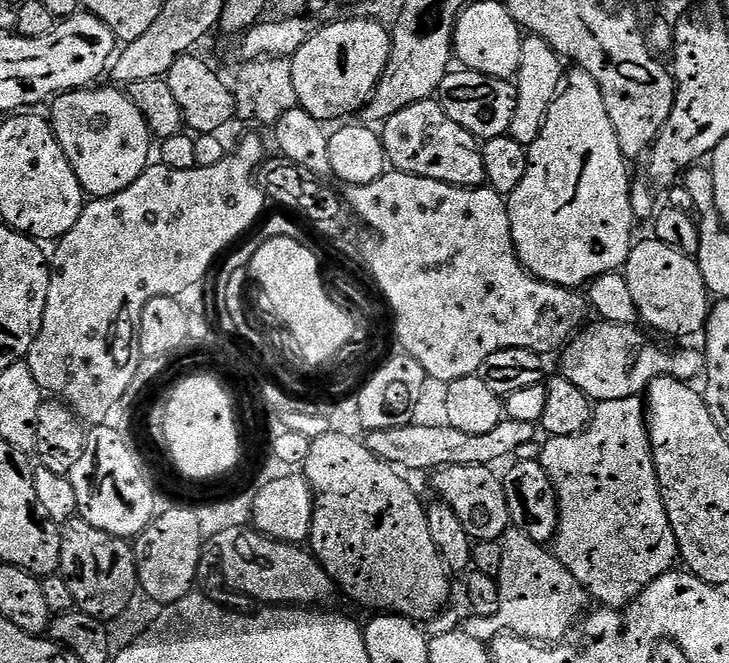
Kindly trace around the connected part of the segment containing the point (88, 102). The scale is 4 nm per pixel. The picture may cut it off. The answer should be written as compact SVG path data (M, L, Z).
M89 86L77 88L74 92L61 92L51 101L50 123L52 129L56 131L56 137L70 166L74 166L74 174L78 174L78 182L84 187L85 193L92 198L113 196L126 190L126 186L133 184L150 167L150 161L153 159L151 156L154 156L154 146L152 150L154 137L142 110L128 96L127 91L116 86L100 87Z

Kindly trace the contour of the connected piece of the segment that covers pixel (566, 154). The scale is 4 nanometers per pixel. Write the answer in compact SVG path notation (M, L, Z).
M573 67L567 73L566 87L550 106L538 138L528 148L528 163L526 178L507 197L516 257L524 269L548 284L573 290L583 289L604 274L620 272L634 247L632 224L637 218L632 212L633 181L628 180L629 161L618 146L602 90L581 68Z

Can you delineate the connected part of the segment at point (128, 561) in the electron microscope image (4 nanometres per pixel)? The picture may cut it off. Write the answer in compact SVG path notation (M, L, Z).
M74 519L63 525L60 572L70 586L75 607L105 622L127 610L131 598L140 588L136 564L137 549L121 536L106 534L90 526L90 522Z

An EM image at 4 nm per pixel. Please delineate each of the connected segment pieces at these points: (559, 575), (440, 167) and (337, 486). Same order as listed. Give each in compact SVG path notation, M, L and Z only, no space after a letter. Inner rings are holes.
M509 527L504 533L502 570L495 577L500 583L502 606L498 606L498 614L493 616L469 615L468 621L462 624L462 630L470 638L491 642L497 636L511 634L552 646L567 637L564 635L568 628L581 623L585 615L584 607L590 604L588 593L578 578L574 578L574 574L562 566L555 551L534 542L534 538L530 538L520 528Z
M439 99L414 102L414 106L406 106L406 110L394 114L382 125L382 139L389 165L397 172L434 178L438 182L446 182L459 188L478 188L486 181L486 162L482 160L481 141L469 134L462 126L458 126L458 122L454 122L454 118L450 118L450 114L444 112Z
M333 430L332 432L328 434L324 434L320 438L314 438L312 440L312 445L310 446L310 458L306 458L306 462L304 465L302 465L302 474L304 477L308 479L310 482L310 486L312 487L312 497L316 499L314 502L314 518L312 519L312 534L310 537L310 551L313 556L316 557L317 560L319 560L321 566L326 570L326 574L328 577L331 578L333 582L335 582L337 585L340 584L342 587L345 588L346 591L349 592L350 595L353 596L354 599L357 600L360 604L365 604L368 608L376 608L372 609L375 610L377 613L380 614L391 614L393 616L405 616L406 618L410 618L411 620L415 620L417 622L425 622L424 620L432 620L435 618L436 615L439 614L440 611L443 610L444 607L448 604L448 599L452 596L452 580L453 577L450 575L450 569L447 564L444 562L444 558L440 551L438 550L438 546L434 544L434 538L430 536L430 526L428 525L428 514L426 511L426 504L425 501L420 501L418 497L416 497L416 492L414 489L411 488L410 485L407 484L406 481L403 480L401 473L397 471L393 465L388 464L384 460L380 460L379 458L374 455L373 452L371 452L370 449L368 449L367 443L363 439L355 440L357 438L355 435L349 434L347 431L344 430Z

